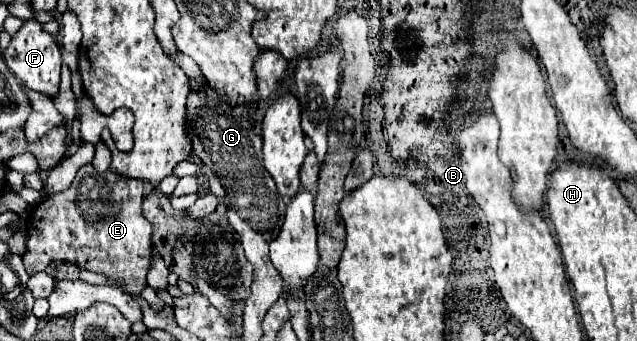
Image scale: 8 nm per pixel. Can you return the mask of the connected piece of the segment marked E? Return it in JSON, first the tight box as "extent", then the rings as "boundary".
{"extent":[23,165,153,295],"boundary":[[[91,165],[81,167],[69,189],[53,193],[33,207],[27,221],[27,251],[23,255],[27,273],[35,275],[39,271],[45,271],[51,263],[69,261],[79,269],[87,269],[117,281],[121,285],[121,291],[129,295],[139,295],[141,289],[147,287],[145,279],[149,273],[149,263],[153,259],[151,225],[141,215],[143,197],[145,197],[145,183],[141,183],[139,179],[125,179],[113,171],[97,175],[97,171]]]}

